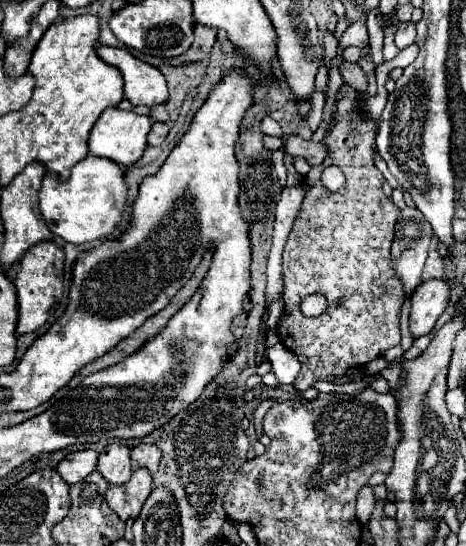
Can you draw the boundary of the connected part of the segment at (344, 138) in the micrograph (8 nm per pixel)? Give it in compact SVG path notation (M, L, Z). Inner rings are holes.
M343 85L341 99L337 101L337 113L339 113L337 123L325 135L325 143L329 147L329 159L325 159L325 163L317 167L311 167L311 171L307 173L305 199L283 249L285 311L283 317L279 319L277 333L281 343L287 349L291 349L301 361L301 371L293 381L293 387L299 391L313 387L317 381L335 381L343 377L351 367L365 367L369 361L381 357L387 349L395 347L401 341L399 311L405 299L405 289L403 283L397 279L389 257L399 209L383 193L381 189L383 175L373 165L377 125L373 121L367 121L363 115L359 115L357 109L359 109L359 93L353 87ZM329 165L337 165L345 175L345 185L335 193L327 191L327 187L321 183L321 173ZM313 293L323 295L329 307L319 317L305 317L299 309L299 303L303 301L303 297Z

